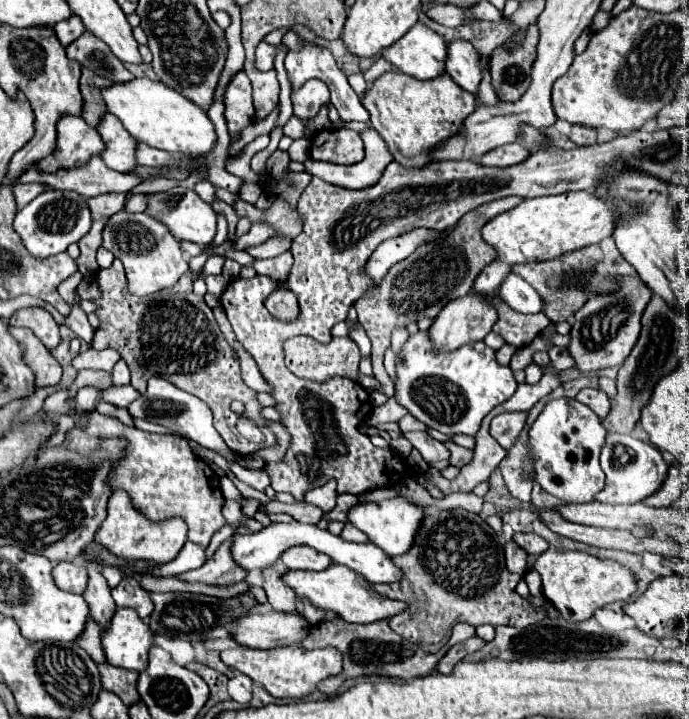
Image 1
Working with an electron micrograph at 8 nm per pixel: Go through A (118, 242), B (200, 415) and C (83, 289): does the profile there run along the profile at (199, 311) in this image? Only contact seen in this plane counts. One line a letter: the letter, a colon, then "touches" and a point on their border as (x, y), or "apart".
A: touches (147, 294)
B: touches (198, 398)
C: touches (98, 289)

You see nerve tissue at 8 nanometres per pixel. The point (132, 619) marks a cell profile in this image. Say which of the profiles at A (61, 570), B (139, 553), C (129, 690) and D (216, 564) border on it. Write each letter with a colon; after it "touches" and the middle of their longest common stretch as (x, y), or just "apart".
A: apart
B: apart
C: touches (122, 667)
D: apart

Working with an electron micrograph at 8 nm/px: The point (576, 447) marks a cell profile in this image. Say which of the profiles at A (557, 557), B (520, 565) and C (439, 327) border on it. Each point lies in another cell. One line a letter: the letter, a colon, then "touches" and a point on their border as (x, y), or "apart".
A: apart
B: apart
C: apart

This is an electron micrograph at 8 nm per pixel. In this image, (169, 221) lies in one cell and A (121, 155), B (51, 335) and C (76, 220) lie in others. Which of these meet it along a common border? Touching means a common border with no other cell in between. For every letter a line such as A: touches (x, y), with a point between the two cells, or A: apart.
A: apart
B: apart
C: apart

